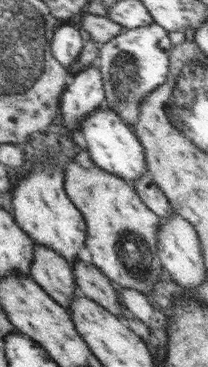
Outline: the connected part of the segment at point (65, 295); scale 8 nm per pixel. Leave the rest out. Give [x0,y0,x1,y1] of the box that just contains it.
[30,244,77,306]

